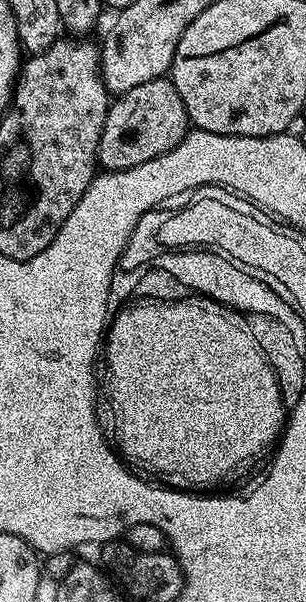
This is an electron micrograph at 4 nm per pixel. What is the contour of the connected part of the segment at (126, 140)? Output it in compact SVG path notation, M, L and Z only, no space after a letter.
M158 77L133 91L118 94L108 104L105 127L99 140L98 164L104 170L128 169L137 163L149 163L157 155L165 155L177 143L181 143L189 132L185 103L177 95L177 87L167 77Z

